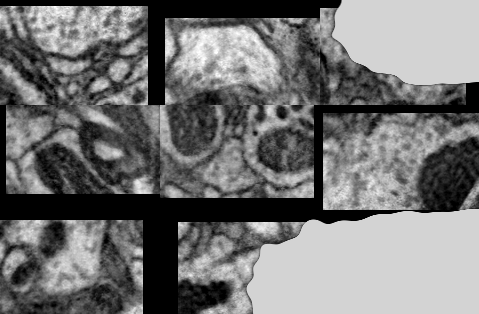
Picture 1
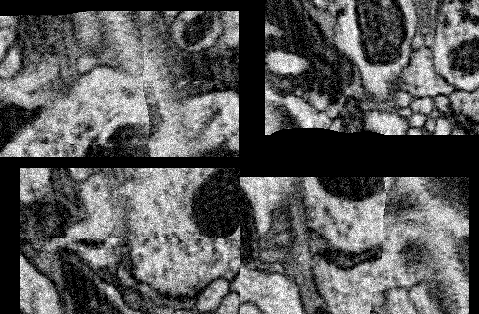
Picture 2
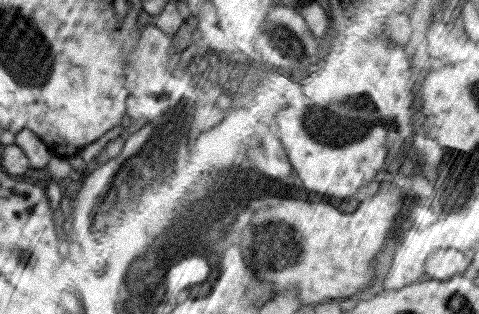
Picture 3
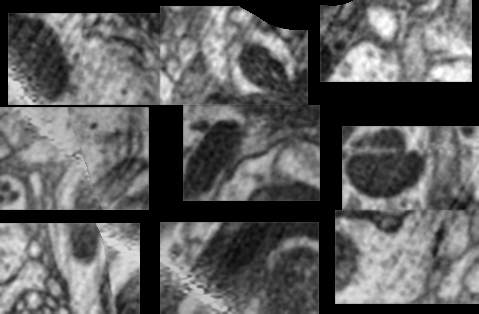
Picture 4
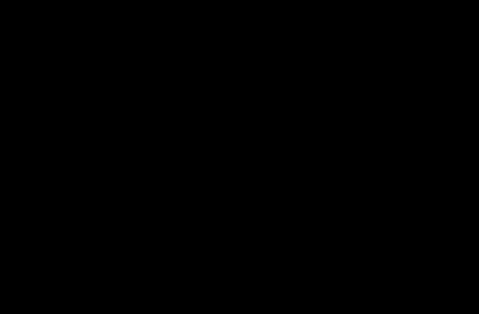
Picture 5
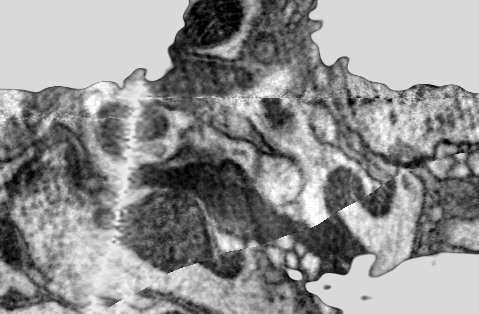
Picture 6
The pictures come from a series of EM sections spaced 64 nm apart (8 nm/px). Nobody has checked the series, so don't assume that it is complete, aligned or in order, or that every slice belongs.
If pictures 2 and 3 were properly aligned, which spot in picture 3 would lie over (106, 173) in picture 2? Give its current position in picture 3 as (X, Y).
(143, 25)

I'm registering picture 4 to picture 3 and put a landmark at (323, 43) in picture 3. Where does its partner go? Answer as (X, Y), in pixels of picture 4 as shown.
(303, 73)

